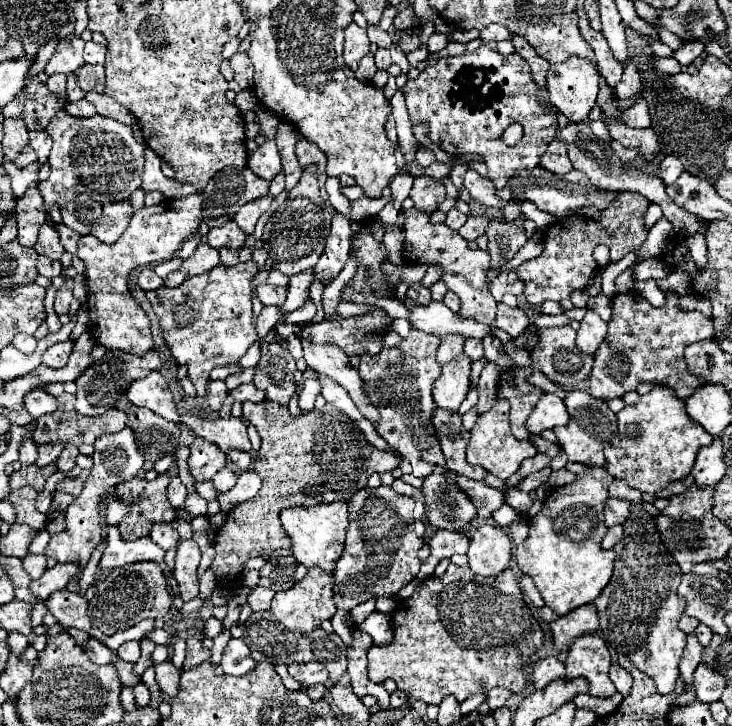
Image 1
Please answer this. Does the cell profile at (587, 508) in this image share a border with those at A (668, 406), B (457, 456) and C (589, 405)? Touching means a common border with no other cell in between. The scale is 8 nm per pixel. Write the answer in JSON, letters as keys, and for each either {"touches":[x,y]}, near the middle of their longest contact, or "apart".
{"A":{"touches":[610,473]},"B":"apart","C":{"touches":[597,466]}}

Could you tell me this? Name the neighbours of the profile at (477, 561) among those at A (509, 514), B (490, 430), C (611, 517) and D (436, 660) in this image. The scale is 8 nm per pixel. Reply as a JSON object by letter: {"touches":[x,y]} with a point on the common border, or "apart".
{"A":{"touches":[500,526]},"B":"apart","C":"apart","D":{"touches":[484,575]}}

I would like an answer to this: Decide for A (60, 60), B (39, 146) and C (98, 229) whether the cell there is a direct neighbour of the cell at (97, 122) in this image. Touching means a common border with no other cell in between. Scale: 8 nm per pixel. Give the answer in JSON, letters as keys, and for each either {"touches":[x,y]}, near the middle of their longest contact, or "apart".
{"A":"apart","B":{"touches":[51,144]},"C":{"touches":[114,201]}}

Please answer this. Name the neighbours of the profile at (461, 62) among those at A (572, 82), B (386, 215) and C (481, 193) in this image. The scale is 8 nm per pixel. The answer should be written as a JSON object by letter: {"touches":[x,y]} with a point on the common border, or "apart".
{"A":{"touches":[547,95]},"B":"apart","C":{"touches":[491,181]}}

